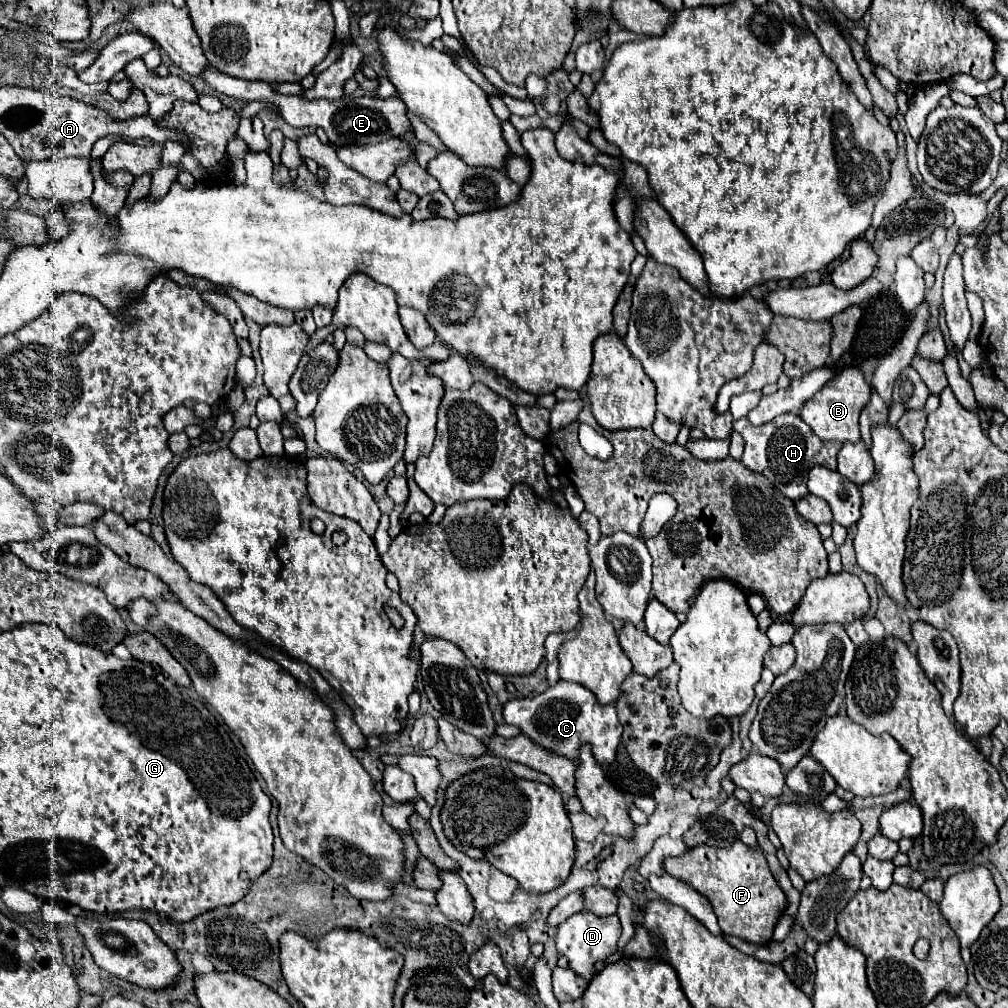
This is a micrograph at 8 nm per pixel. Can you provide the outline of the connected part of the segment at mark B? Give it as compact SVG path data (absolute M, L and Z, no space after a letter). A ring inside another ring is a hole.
M845 368L839 376L835 376L823 390L811 396L801 408L801 420L811 426L811 430L823 440L839 440L839 442L859 442L859 414L863 410L863 402L871 396L871 386L861 370Z

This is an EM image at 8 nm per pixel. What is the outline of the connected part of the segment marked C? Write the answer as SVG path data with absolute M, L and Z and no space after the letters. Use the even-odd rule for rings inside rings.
M559 680L555 686L547 688L535 698L517 698L509 700L503 710L505 722L519 726L529 738L539 742L543 748L549 748L557 754L563 754L575 760L577 748L591 744L597 762L609 764L615 760L615 752L621 740L621 724L617 718L615 704L599 704L595 694L577 682Z

